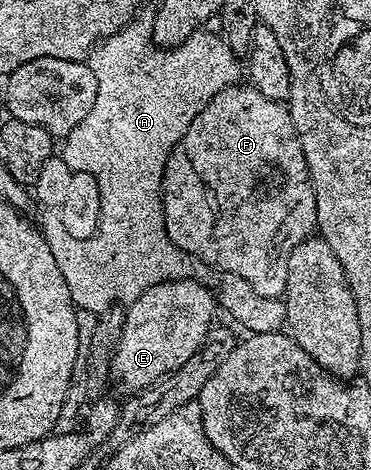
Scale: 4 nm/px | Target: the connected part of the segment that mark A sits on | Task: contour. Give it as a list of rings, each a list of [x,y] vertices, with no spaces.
[[[141,20],[129,22],[122,30],[115,30],[113,34],[107,34],[93,50],[90,51],[88,63],[92,72],[96,76],[96,102],[92,106],[91,112],[84,117],[78,127],[64,138],[66,147],[61,147],[60,156],[68,164],[68,168],[79,170],[80,172],[88,172],[98,182],[100,188],[100,196],[102,197],[102,221],[98,224],[98,233],[90,238],[71,238],[63,237],[62,243],[52,245],[52,256],[56,256],[56,264],[60,267],[60,273],[64,275],[64,284],[68,284],[68,292],[72,296],[75,307],[78,309],[78,326],[86,326],[86,322],[94,322],[95,316],[103,314],[110,306],[119,304],[129,304],[134,302],[140,296],[144,296],[144,292],[148,288],[152,288],[161,282],[175,282],[181,278],[193,278],[195,280],[205,279],[208,273],[206,263],[199,260],[195,254],[183,250],[177,245],[170,235],[166,232],[166,217],[162,211],[162,196],[164,189],[164,179],[166,176],[166,165],[170,159],[170,153],[174,150],[174,146],[184,136],[184,132],[188,132],[188,128],[192,124],[192,120],[196,120],[196,116],[208,104],[208,100],[212,100],[212,96],[216,96],[226,86],[233,86],[239,81],[238,78],[238,60],[239,55],[229,46],[225,37],[214,34],[206,34],[207,32],[199,32],[193,34],[187,42],[183,42],[181,46],[173,48],[157,48],[154,50],[155,43],[152,41],[152,30],[149,25],[146,26]]]

